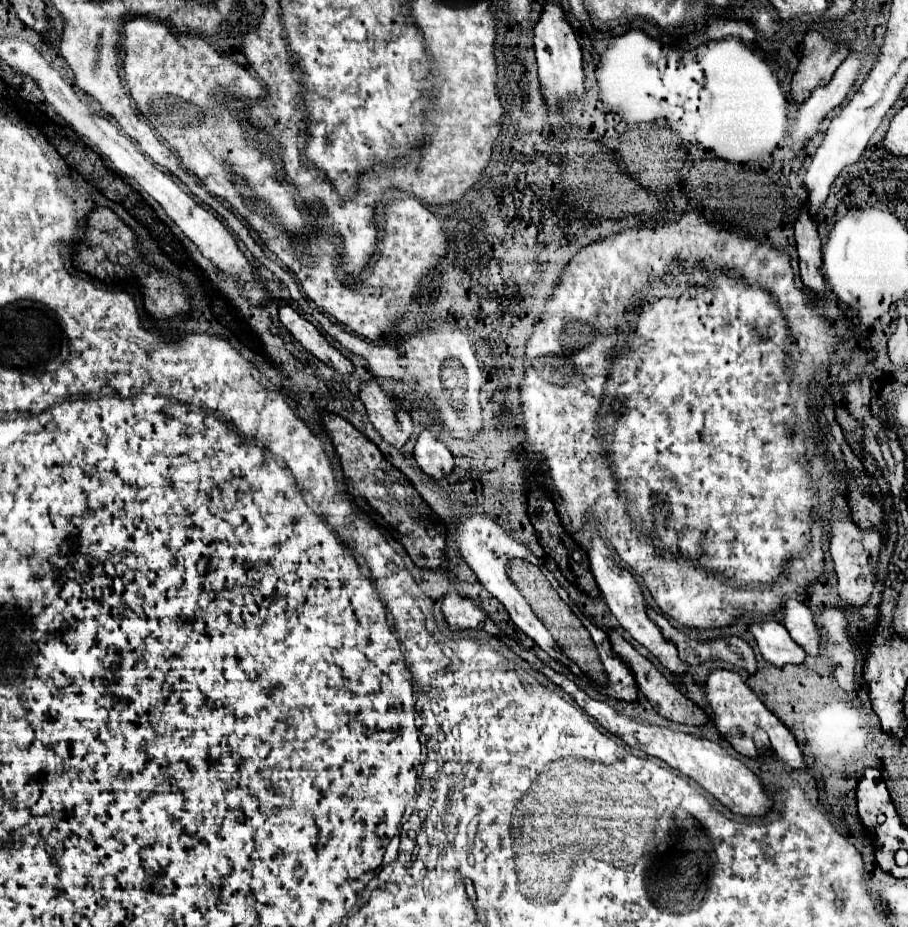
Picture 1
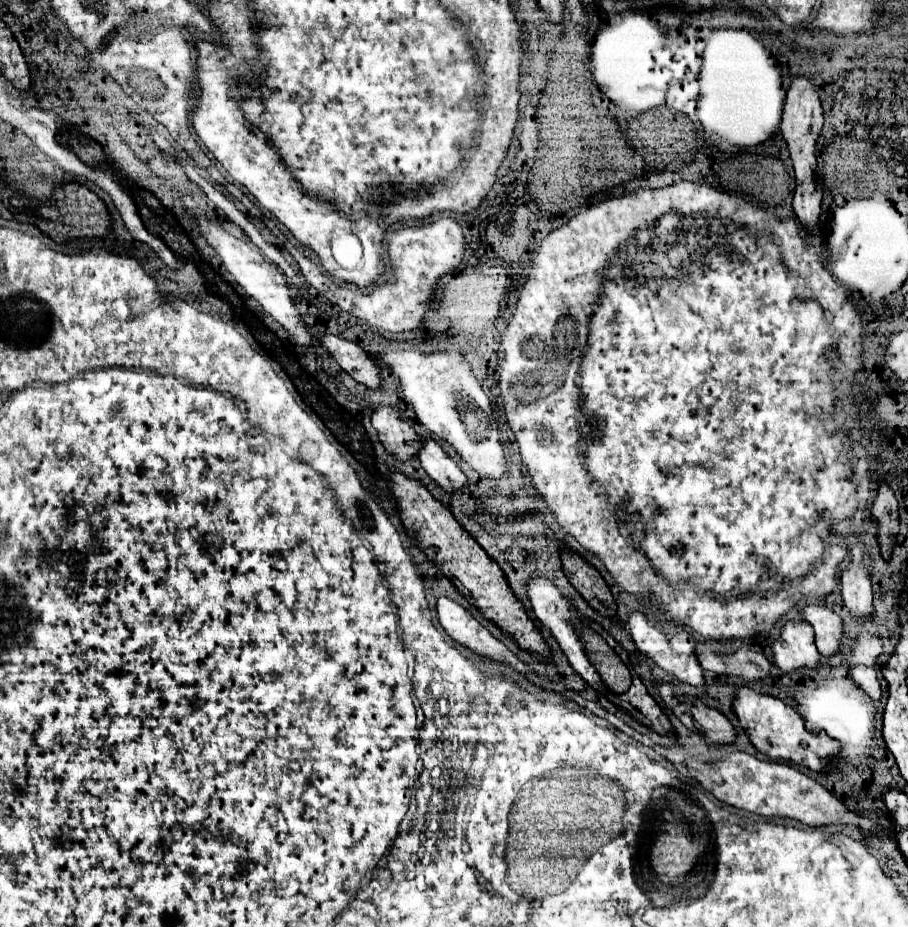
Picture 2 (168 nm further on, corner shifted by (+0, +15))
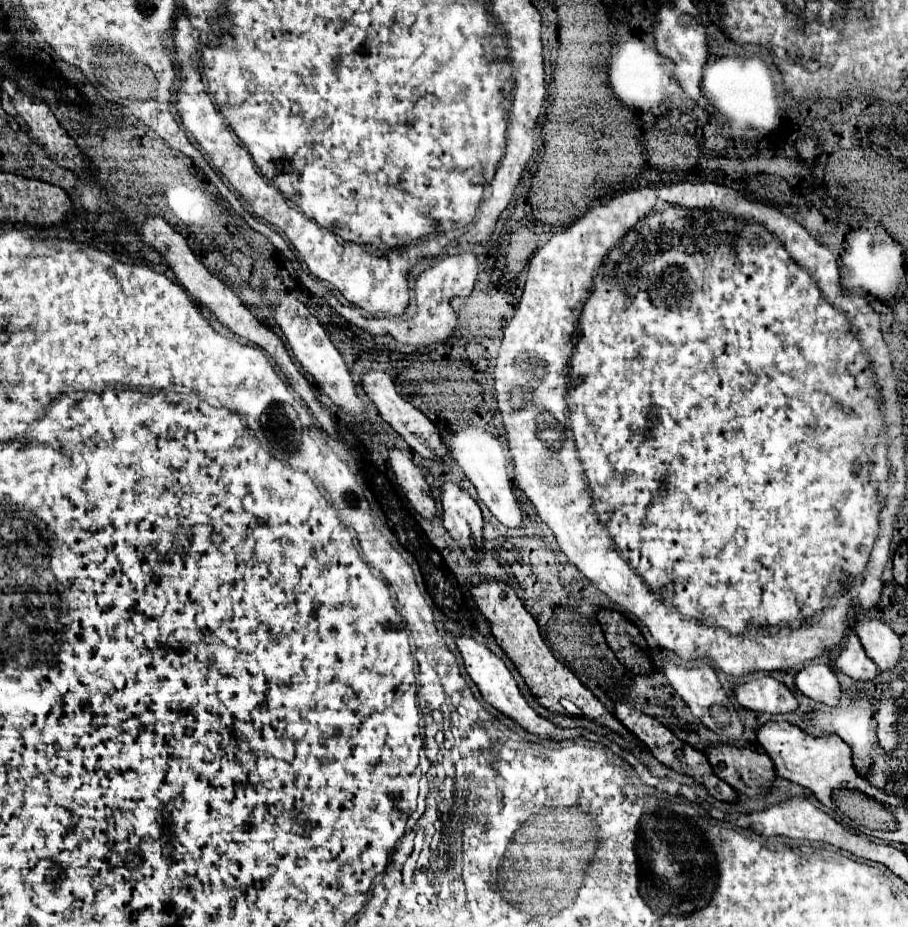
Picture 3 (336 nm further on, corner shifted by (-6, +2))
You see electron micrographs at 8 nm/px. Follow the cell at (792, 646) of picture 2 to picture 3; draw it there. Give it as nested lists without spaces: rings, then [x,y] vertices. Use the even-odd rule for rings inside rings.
[[[815,661],[811,665],[805,665],[801,671],[797,671],[795,687],[803,695],[821,701],[825,705],[837,705],[841,693],[839,681],[825,661]]]

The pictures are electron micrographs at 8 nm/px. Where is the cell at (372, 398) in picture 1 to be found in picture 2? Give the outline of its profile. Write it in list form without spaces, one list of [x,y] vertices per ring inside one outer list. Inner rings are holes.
[[[379,406],[373,412],[371,422],[385,450],[393,454],[397,460],[411,460],[423,448],[425,440],[419,434],[415,434],[415,430],[405,420],[401,420],[391,406]]]

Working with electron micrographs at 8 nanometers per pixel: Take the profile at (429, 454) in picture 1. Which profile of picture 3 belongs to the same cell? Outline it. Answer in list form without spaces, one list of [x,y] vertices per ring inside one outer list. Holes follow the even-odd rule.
[[[445,481],[441,485],[441,503],[445,529],[457,539],[465,553],[475,559],[473,549],[479,549],[483,539],[483,517],[477,501],[459,485]]]

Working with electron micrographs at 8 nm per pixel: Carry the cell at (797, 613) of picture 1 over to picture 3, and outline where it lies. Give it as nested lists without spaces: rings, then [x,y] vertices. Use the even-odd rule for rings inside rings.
[[[851,633],[845,639],[845,647],[833,659],[833,665],[857,681],[869,681],[877,675],[877,665],[867,657],[867,653],[855,633]]]

